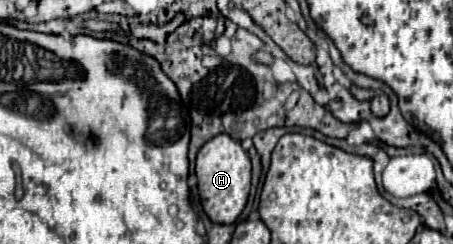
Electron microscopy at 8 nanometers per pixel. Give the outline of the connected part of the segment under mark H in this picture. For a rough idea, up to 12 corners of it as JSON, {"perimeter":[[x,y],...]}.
{"perimeter":[[218,134],[198,150],[200,204],[232,224],[250,194],[250,158]]}

